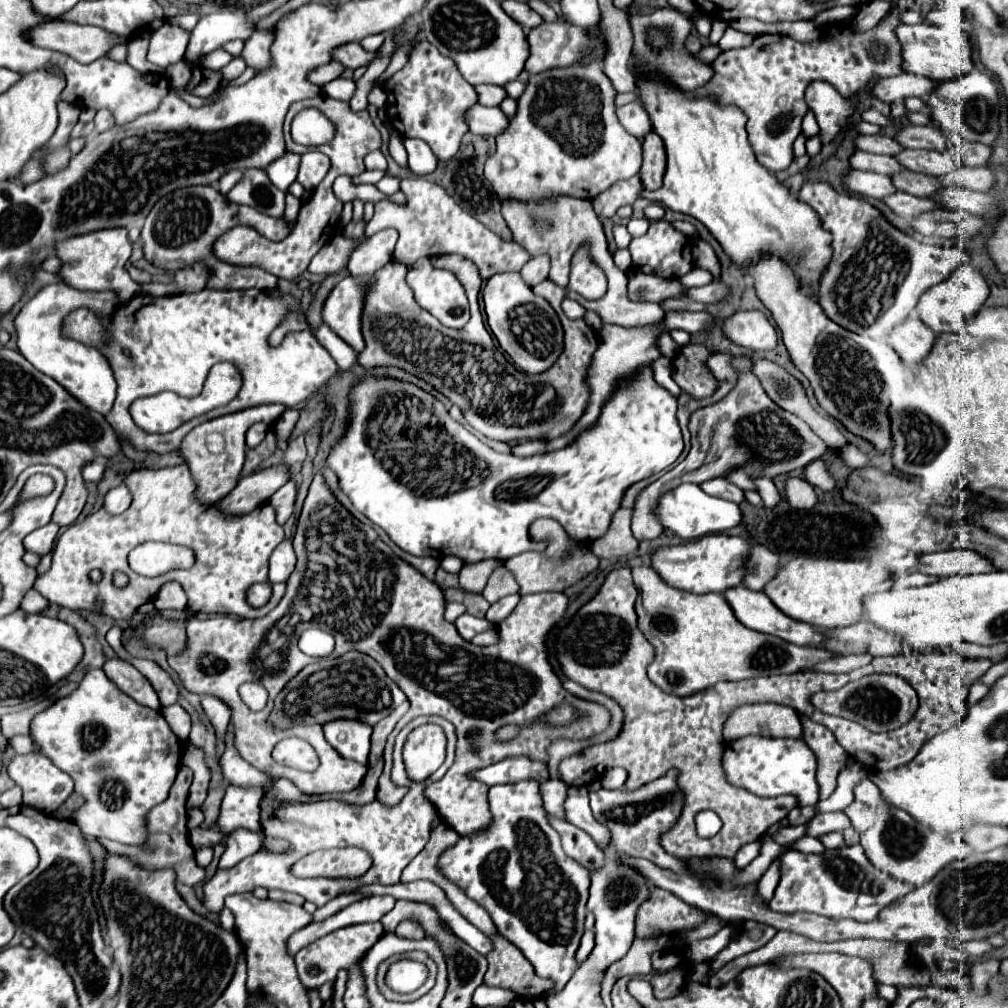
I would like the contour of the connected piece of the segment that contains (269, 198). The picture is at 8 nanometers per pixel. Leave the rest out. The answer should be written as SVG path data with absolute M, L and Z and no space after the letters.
M245 169L243 181L239 181L227 199L257 209L269 217L281 217L285 211L285 193L279 191L263 169Z

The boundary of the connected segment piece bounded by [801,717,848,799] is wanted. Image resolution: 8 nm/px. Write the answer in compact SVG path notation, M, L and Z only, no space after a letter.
M801 717L801 723L805 729L805 743L815 751L819 763L817 767L819 797L827 799L837 787L837 777L848 754L827 727L813 723L807 717Z

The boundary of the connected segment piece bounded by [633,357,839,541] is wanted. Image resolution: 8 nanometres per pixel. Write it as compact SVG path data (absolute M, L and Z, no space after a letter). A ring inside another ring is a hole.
M737 357L733 365L741 371L741 377L735 389L719 403L703 407L691 415L689 455L675 469L667 471L663 477L651 483L645 491L641 491L633 513L633 537L637 541L657 539L663 533L663 525L659 523L653 511L657 507L659 495L675 489L681 483L689 483L689 481L703 483L709 479L723 477L729 469L745 469L745 473L751 479L755 479L757 491L763 497L765 507L775 507L781 501L781 495L771 481L773 477L787 475L795 469L803 469L805 465L823 457L829 451L839 455L839 451L831 449L819 435L811 431L809 425L803 425L803 419L787 413L767 397L759 379L751 373L749 357ZM701 467L705 467L705 471L699 471Z

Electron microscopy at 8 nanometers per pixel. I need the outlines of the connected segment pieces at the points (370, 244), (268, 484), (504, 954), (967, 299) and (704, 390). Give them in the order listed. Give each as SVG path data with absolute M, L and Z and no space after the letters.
M383 229L375 233L371 239L363 241L355 255L351 255L349 261L349 273L355 277L373 275L379 271L387 261L391 261L393 247L397 243L397 231L395 229Z
M275 465L271 469L255 471L249 477L243 477L237 487L225 495L221 503L221 511L227 515L247 515L259 505L267 503L269 497L289 479L289 469L285 465Z
M489 937L493 950L486 956L487 973L483 983L489 987L503 987L521 999L541 999L553 989L553 981L541 979L522 952L505 937Z
M963 263L945 281L937 283L935 287L931 287L923 293L923 297L919 299L919 305L917 305L919 319L923 323L927 323L927 327L931 327L933 333L937 333L937 335L945 333L945 331L959 331L965 325L965 321L971 319L973 313L977 313L981 309L981 305L985 303L987 297L989 297L989 285L983 279L979 267L973 263Z
M689 343L679 349L679 357L675 357L673 361L673 381L681 385L681 389L693 399L705 399L717 391L717 379L707 367L707 359L711 355L713 353L705 345Z

